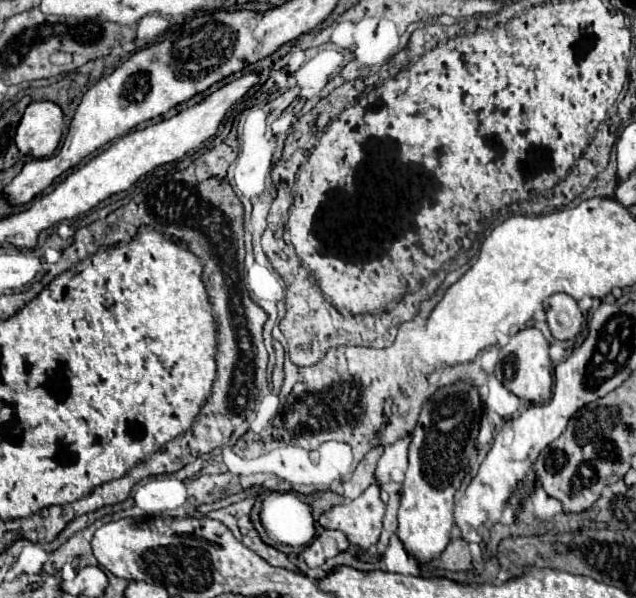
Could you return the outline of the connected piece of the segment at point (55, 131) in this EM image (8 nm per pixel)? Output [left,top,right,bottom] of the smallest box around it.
[16,102,64,158]

